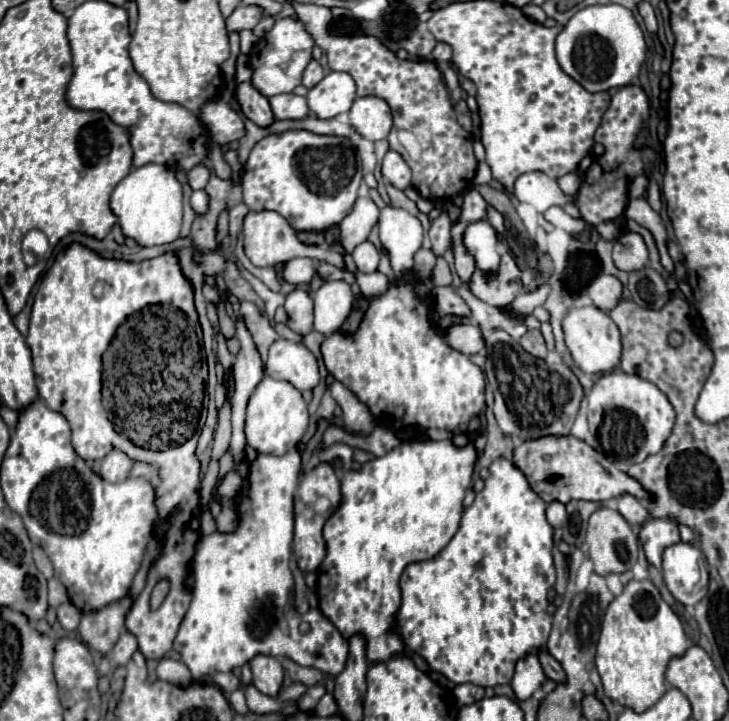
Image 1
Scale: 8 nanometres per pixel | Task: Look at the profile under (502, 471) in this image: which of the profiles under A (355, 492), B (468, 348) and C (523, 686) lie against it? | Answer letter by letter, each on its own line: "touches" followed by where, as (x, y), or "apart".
A: touches (406, 567)
B: apart
C: touches (518, 660)

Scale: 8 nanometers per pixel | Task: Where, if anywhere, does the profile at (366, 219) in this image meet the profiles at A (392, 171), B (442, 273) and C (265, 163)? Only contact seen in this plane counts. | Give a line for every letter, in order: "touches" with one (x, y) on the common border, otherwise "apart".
A: apart
B: apart
C: touches (350, 209)

